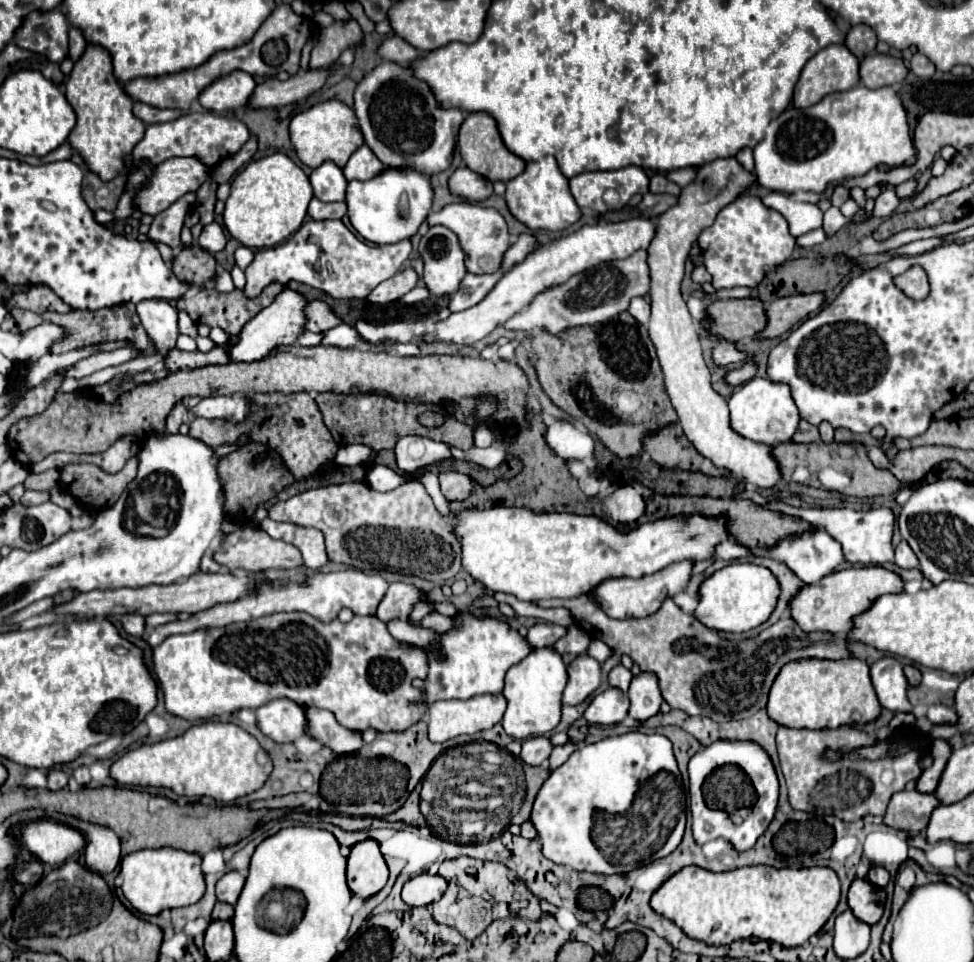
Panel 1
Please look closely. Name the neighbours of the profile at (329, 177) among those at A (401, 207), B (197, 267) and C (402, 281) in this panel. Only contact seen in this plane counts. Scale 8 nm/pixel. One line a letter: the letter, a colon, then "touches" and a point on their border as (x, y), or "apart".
A: touches (345, 191)
B: apart
C: apart

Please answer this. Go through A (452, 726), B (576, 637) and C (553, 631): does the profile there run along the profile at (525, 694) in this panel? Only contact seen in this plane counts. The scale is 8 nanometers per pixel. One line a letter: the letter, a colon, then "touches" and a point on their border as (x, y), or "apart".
A: touches (506, 706)
B: touches (557, 650)
C: touches (543, 646)

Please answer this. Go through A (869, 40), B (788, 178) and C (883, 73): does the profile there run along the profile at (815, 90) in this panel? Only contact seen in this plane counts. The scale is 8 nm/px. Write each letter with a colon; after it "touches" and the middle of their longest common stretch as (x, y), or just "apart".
A: touches (851, 51)
B: touches (825, 96)
C: touches (859, 72)

